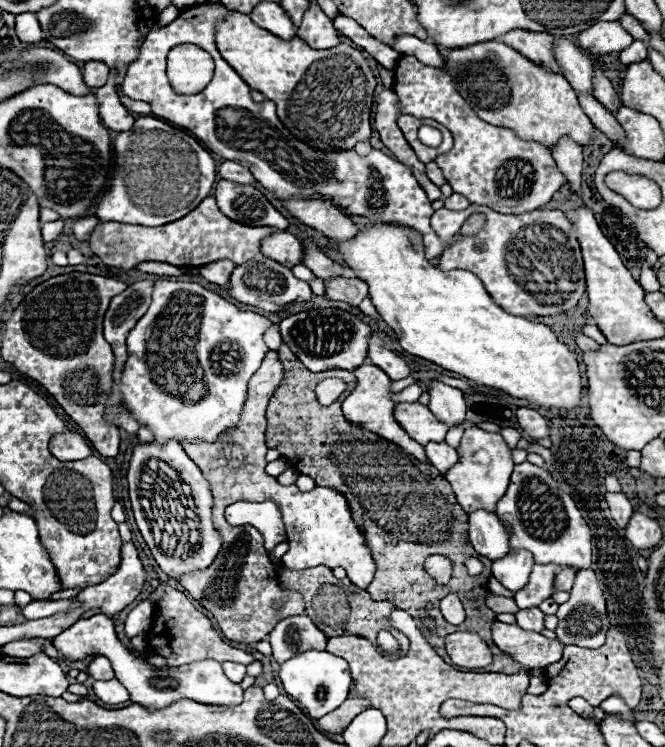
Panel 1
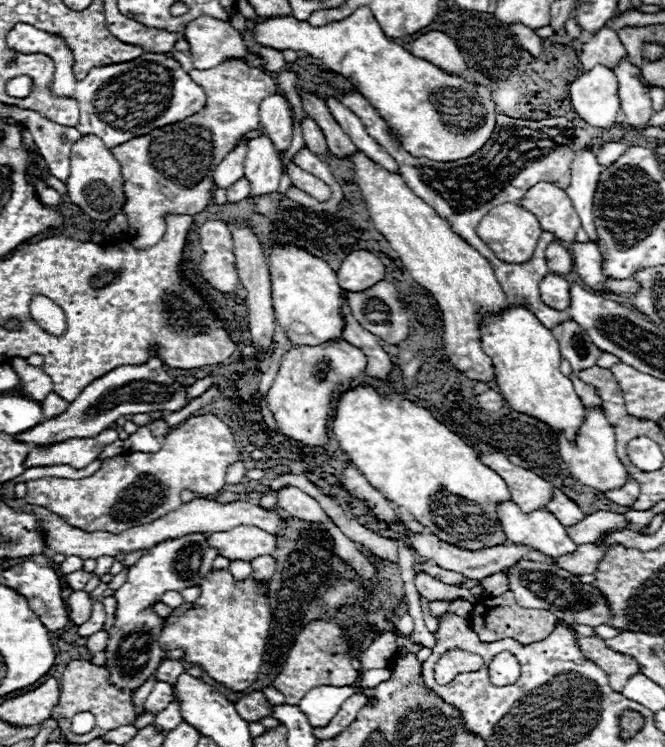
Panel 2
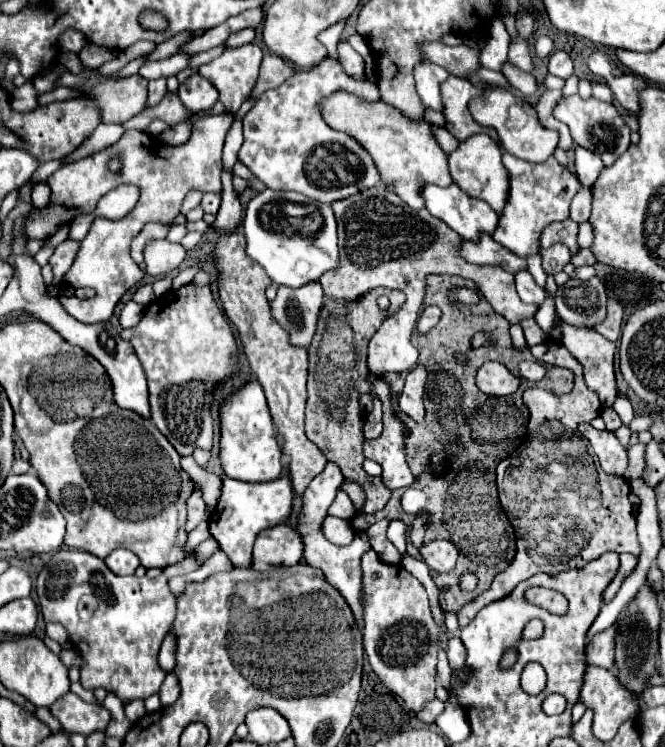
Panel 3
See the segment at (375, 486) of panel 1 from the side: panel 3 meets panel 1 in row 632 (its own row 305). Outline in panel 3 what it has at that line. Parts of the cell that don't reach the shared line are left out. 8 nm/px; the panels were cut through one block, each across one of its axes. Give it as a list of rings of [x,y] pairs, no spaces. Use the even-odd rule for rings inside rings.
[[[430,276],[426,284],[424,304],[436,304],[442,310],[442,318],[430,332],[412,336],[412,344],[420,348],[418,362],[428,368],[428,382],[424,392],[424,422],[414,422],[394,406],[396,416],[410,430],[410,436],[406,438],[408,466],[412,474],[418,476],[418,482],[414,486],[424,490],[428,496],[426,512],[434,522],[432,538],[448,538],[460,550],[460,558],[454,570],[450,570],[448,574],[430,572],[440,590],[440,606],[444,612],[460,612],[464,604],[472,602],[484,590],[488,590],[494,576],[508,568],[516,554],[516,534],[498,502],[494,470],[498,462],[514,454],[516,448],[526,440],[530,414],[526,404],[522,402],[522,390],[504,398],[482,394],[474,384],[476,370],[488,360],[498,360],[504,366],[518,366],[522,360],[534,360],[528,350],[518,352],[510,346],[510,324],[494,312],[486,298],[480,298],[480,302],[472,308],[466,308],[466,312],[452,308],[452,304],[448,302],[448,292],[452,286],[462,284],[470,284],[470,280],[464,280],[460,276]],[[482,330],[492,332],[492,336],[496,338],[494,348],[474,350],[470,346],[472,336]],[[454,352],[468,354],[470,364],[456,364],[452,358]],[[440,450],[452,456],[452,468],[448,468],[440,476],[432,476],[426,472],[428,458]],[[464,572],[472,572],[478,576],[478,586],[474,592],[464,592],[460,588],[460,576]]]

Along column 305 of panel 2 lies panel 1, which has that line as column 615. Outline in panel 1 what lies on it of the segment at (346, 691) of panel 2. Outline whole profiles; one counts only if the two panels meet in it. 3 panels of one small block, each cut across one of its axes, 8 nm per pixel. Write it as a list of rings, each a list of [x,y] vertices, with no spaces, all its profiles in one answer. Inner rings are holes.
[[[608,696],[606,700],[602,700],[602,702],[600,702],[600,708],[602,708],[604,712],[608,712],[608,710],[618,712],[618,716],[626,716],[626,720],[634,722],[632,708],[628,708],[628,706],[624,704],[624,700],[622,700],[622,698],[618,698],[618,696]]]

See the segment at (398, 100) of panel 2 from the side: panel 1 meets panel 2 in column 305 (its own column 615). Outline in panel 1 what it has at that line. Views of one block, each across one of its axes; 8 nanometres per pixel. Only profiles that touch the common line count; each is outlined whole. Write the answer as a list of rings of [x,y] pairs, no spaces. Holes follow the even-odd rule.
[[[598,22],[586,32],[578,34],[578,46],[592,54],[608,54],[608,52],[620,52],[628,48],[634,42],[630,32],[622,28],[620,22],[606,24]]]

